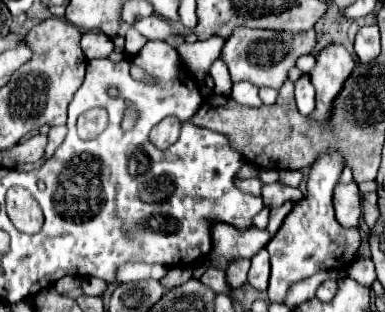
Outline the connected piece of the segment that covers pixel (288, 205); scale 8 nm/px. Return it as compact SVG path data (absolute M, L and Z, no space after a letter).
M285 202L281 208L273 208L271 210L271 216L269 216L269 226L267 226L267 230L271 232L271 234L275 234L277 230L279 230L279 226L283 224L283 220L285 220L285 216L293 210L293 206L295 206L295 202Z

